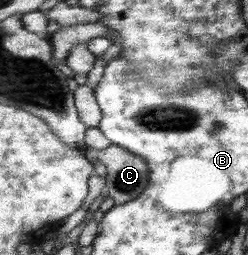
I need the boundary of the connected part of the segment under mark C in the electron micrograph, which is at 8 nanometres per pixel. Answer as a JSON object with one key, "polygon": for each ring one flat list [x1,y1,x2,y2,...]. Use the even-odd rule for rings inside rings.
{"polygon":[[117,145,103,151,89,147,81,149,94,162,99,159,106,165,109,195,115,199,115,203,125,205,138,198,150,186,150,163,142,155]]}

